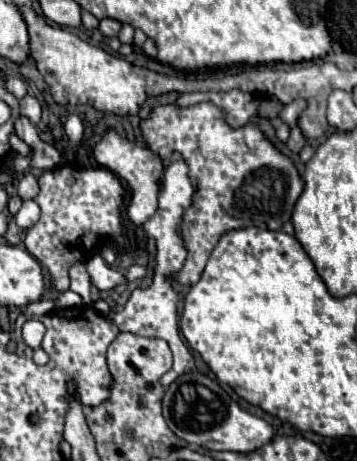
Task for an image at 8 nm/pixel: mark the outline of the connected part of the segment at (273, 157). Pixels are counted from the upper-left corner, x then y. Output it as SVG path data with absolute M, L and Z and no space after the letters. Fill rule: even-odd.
M200 102L186 108L166 104L152 108L150 116L140 120L140 132L146 146L160 156L164 168L168 168L174 152L182 154L188 166L188 178L194 186L192 206L182 214L178 226L178 234L188 256L184 266L170 274L170 280L184 286L196 284L214 246L228 230L250 226L282 230L282 226L290 222L294 204L304 188L304 180L292 158L282 154L264 136L258 124L232 128L226 122L222 108L212 102Z

